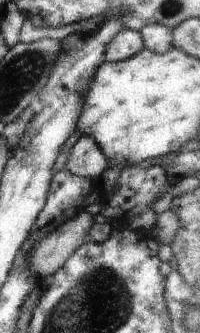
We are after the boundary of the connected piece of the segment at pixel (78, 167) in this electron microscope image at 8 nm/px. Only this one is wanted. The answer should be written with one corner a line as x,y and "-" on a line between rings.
80,137
70,149
63,171
93,179
96,176
100,177
109,166
95,140
90,137

